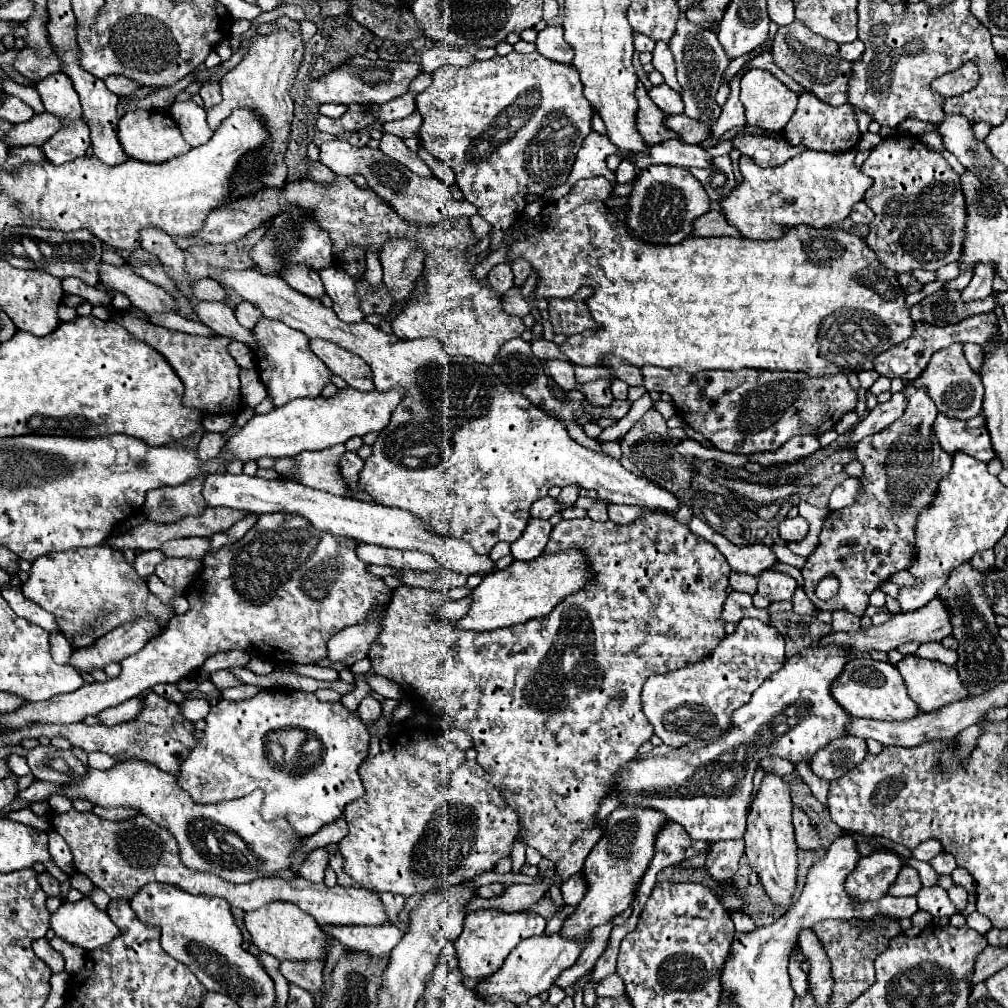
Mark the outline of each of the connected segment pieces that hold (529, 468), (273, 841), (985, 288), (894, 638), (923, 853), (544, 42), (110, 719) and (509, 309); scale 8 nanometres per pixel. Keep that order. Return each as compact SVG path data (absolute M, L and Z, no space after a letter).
M215 268L213 278L223 288L233 290L241 300L255 304L263 312L263 316L279 318L287 326L307 334L307 338L329 340L361 356L373 370L375 390L405 390L405 398L395 408L389 424L379 432L373 444L373 454L365 460L365 468L359 476L359 488L371 494L377 504L411 512L415 518L423 520L425 528L433 534L469 542L477 554L489 554L497 542L515 542L521 536L531 518L529 510L535 500L547 496L551 486L563 488L569 484L597 490L603 500L609 500L613 504L635 504L665 512L675 512L679 508L679 502L671 492L625 470L619 460L583 448L569 436L565 424L559 418L545 414L541 408L527 402L523 394L507 390L507 386L503 386L503 382L493 374L489 366L483 366L471 358L447 356L447 352L435 338L401 340L395 338L395 334L385 334L367 322L345 324L335 316L331 308L325 308L321 302L311 302L311 298L295 292L283 278L263 276L255 268Z
M141 760L117 762L111 770L105 772L89 768L87 776L77 786L57 786L53 782L35 780L27 790L19 792L17 796L25 798L27 802L43 802L55 792L65 794L67 798L87 798L103 808L139 808L141 814L149 816L153 822L167 828L175 836L181 850L179 856L185 866L217 874L235 884L251 882L277 870L285 870L287 850L291 850L295 842L301 842L299 838L291 838L287 822L265 822L261 818L261 790L229 802L195 804L191 802L189 794L183 794L183 790L175 786L175 778L171 778L171 774Z
M977 266L977 268L975 268L975 274L973 274L973 280L971 280L969 286L961 292L961 298L963 298L965 302L969 302L969 300L979 300L979 298L987 298L987 294L993 292L993 288L991 288L993 276L995 276L995 274L991 274L991 266Z
M939 596L933 598L927 606L915 610L915 612L907 612L907 614L893 614L885 624L881 626L871 626L869 630L857 630L857 632L831 632L827 634L821 644L841 644L851 648L853 652L867 652L867 650L883 650L889 652L893 648L897 648L899 644L905 642L931 642L931 640L943 640L945 636L951 634L951 610L947 606L945 600L941 600Z
M927 840L927 842L919 844L917 848L913 848L913 856L917 860L925 860L925 862L929 862L933 856L937 856L941 852L943 852L943 848L941 848L939 840Z
M545 26L545 30L541 30L537 34L537 52L553 62L561 62L561 64L571 64L571 46L567 46L565 38L563 38L563 28L561 26Z
M131 698L123 704L119 704L117 708L107 708L103 712L99 712L97 716L103 724L119 724L119 722L125 722L125 720L137 716L141 712L141 708L143 708L143 698Z
M511 288L511 290L501 298L501 302L503 302L503 310L505 310L507 314L515 314L515 316L519 316L519 318L531 314L529 304L521 298L521 292L519 292L517 288Z

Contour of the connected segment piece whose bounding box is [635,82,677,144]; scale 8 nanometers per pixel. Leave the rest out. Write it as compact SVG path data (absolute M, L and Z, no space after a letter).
M637 82L635 98L639 102L637 116L635 116L635 126L637 126L639 134L643 136L643 140L647 144L659 144L659 142L665 142L669 138L677 138L675 132L671 132L671 130L667 130L663 126L665 114L663 114L663 110L659 110L651 102L651 98L649 98L649 94L647 94L647 90L645 90L645 86L641 82Z

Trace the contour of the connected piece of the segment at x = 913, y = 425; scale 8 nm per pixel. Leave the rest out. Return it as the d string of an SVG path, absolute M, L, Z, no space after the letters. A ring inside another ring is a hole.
M905 382L905 386L907 408L903 416L887 426L887 430L855 444L857 458L865 468L859 502L835 510L825 518L819 546L807 556L807 562L801 568L805 594L819 610L847 610L855 616L863 616L863 610L869 604L869 594L883 580L891 578L891 574L911 566L915 514L923 508L923 502L927 502L927 494L935 490L935 482L951 470L951 454L947 454L931 434L937 416L935 402L929 398L927 388L915 388L911 382ZM827 574L837 576L841 586L837 596L823 602L815 598L815 586Z

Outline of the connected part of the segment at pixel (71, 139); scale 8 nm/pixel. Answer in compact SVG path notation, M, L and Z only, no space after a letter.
M55 72L47 78L43 78L41 82L35 84L37 92L41 94L41 102L45 106L47 112L55 114L59 120L61 120L61 130L57 134L53 134L45 144L43 144L43 152L47 156L47 160L51 164L65 164L65 162L71 162L75 158L81 158L85 156L87 148L91 146L91 140L89 140L89 126L83 122L83 114L81 114L81 104L79 104L79 96L75 94L75 88L71 84L71 80L63 74L63 72Z

